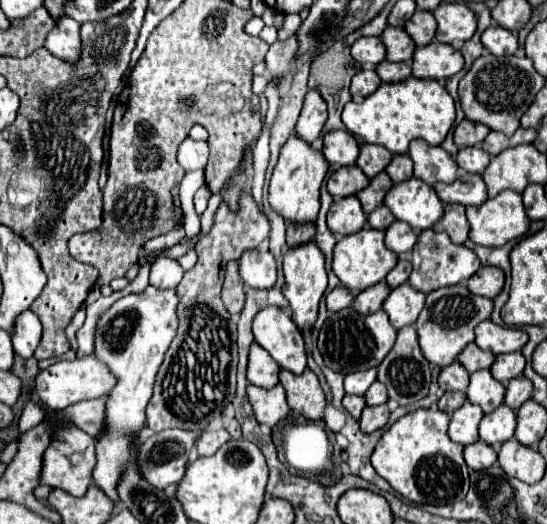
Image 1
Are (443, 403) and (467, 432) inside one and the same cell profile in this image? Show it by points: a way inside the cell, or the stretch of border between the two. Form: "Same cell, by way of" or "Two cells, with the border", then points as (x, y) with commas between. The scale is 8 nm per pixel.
Two cells, with the border (450, 416), (458, 408), (461, 408), (464, 405), (464, 402), (467, 401)

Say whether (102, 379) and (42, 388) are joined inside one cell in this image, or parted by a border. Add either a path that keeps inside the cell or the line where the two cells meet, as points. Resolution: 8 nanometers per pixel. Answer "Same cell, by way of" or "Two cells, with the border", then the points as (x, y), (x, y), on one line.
Same cell, by way of (41, 381)

